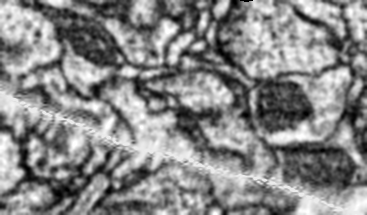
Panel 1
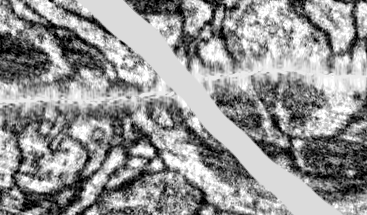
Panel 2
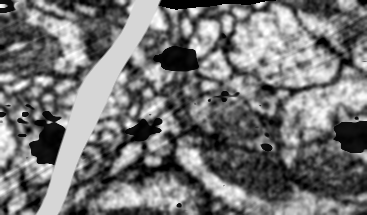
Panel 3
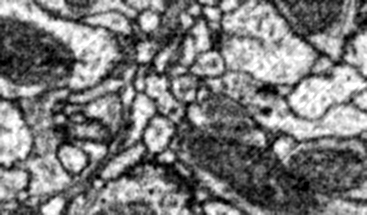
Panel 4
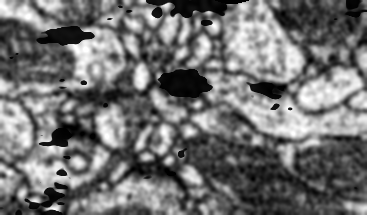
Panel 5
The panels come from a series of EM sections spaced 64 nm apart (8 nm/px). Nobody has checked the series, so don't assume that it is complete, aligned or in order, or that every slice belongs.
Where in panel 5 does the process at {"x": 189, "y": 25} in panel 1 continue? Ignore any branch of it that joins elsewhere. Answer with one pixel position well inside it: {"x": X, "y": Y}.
{"x": 202, "y": 46}

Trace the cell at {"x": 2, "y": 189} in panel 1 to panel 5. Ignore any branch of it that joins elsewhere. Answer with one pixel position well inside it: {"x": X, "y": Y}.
{"x": 3, "y": 125}

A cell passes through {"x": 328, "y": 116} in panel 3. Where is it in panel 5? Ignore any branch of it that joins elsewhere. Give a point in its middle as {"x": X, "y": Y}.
{"x": 330, "y": 90}

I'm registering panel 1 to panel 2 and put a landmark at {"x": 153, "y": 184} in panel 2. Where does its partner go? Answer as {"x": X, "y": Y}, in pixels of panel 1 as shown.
{"x": 159, "y": 179}

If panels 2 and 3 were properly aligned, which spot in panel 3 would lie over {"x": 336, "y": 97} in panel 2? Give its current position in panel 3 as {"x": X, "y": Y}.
{"x": 335, "y": 107}

